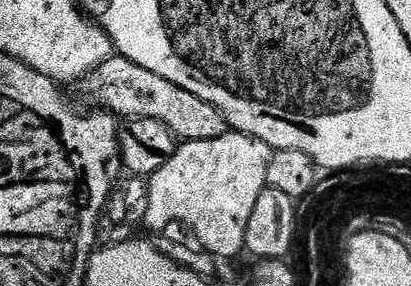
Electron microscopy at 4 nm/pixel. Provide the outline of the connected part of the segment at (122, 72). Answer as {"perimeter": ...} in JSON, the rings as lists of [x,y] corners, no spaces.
{"perimeter":[[[113,57],[95,67],[90,74],[79,80],[79,87],[81,93],[93,103],[93,108],[109,112],[124,121],[130,119],[162,121],[162,125],[170,128],[180,141],[214,141],[214,137],[222,137],[230,131],[228,120],[217,107],[210,105],[210,101],[202,101],[202,97],[194,97],[194,93],[174,85],[174,81],[166,81],[166,77],[158,77],[156,73],[150,73],[123,57]]]}

